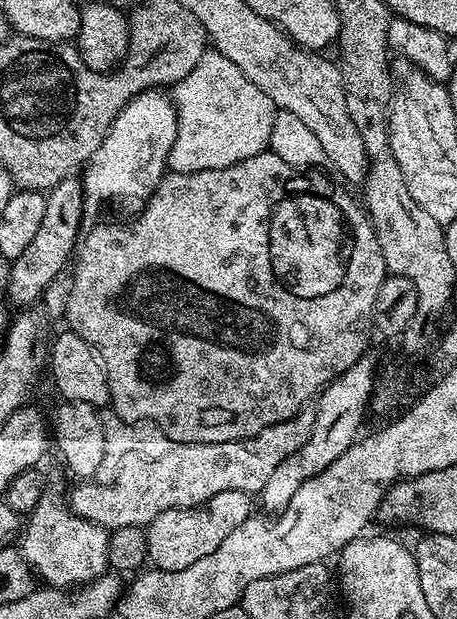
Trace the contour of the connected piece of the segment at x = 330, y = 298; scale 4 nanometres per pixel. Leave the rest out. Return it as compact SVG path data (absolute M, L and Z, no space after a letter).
M266 152L222 170L166 173L144 203L145 211L138 218L130 222L101 222L90 234L88 231L84 235L71 266L69 299L63 318L69 321L66 322L68 329L83 336L100 358L109 385L109 406L120 418L128 422L150 422L158 426L173 444L250 438L255 432L263 432L263 428L271 428L271 424L294 418L334 378L366 357L369 334L374 333L375 296L379 296L379 284L383 284L387 271L373 223L358 199L356 202L344 190L346 187L341 186L336 186L324 173L297 170L287 164L287 160L279 160L279 156Z

